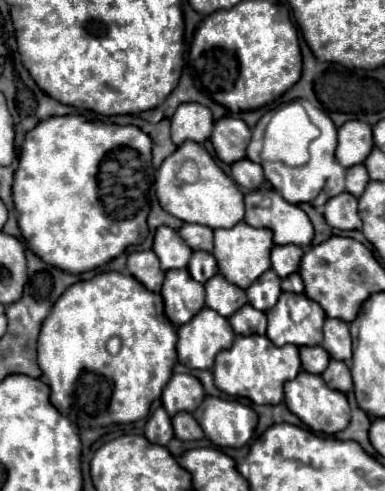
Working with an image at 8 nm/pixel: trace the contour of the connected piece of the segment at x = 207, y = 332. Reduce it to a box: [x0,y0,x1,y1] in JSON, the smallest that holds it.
[177,308,233,368]

